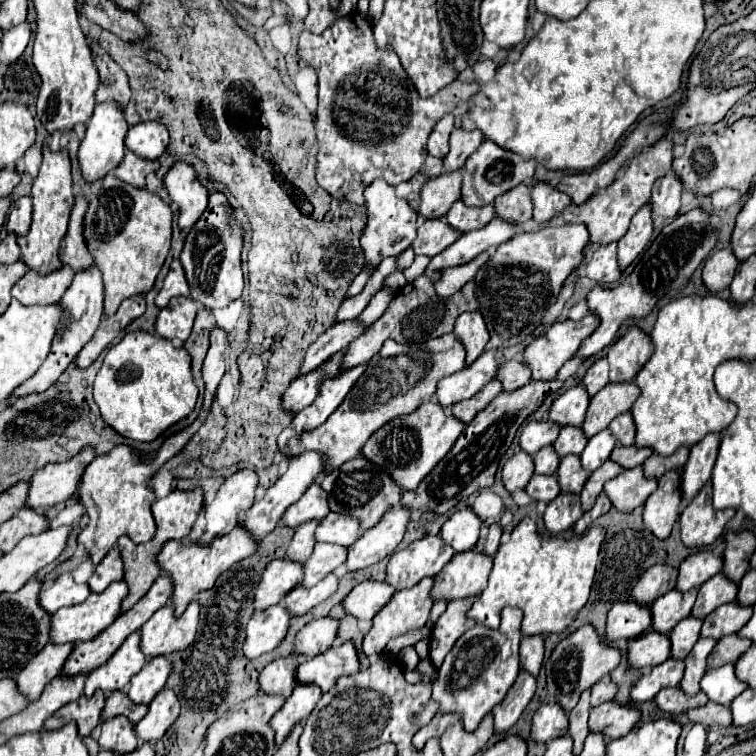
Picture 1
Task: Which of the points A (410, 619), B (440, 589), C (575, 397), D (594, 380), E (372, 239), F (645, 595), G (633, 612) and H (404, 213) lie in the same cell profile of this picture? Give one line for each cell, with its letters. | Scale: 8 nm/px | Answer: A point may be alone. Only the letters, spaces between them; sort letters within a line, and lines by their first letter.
A
B
C
D
E H
F
G

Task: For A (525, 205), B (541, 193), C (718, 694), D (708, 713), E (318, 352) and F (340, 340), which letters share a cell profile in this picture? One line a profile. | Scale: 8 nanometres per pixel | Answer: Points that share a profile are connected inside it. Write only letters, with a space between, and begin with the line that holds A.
A
B
C
D
E F

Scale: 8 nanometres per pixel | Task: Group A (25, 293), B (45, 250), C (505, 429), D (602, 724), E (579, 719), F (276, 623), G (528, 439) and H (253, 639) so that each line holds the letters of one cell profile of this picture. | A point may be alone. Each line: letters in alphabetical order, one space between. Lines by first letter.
A
B
C
D
E
F H
G

